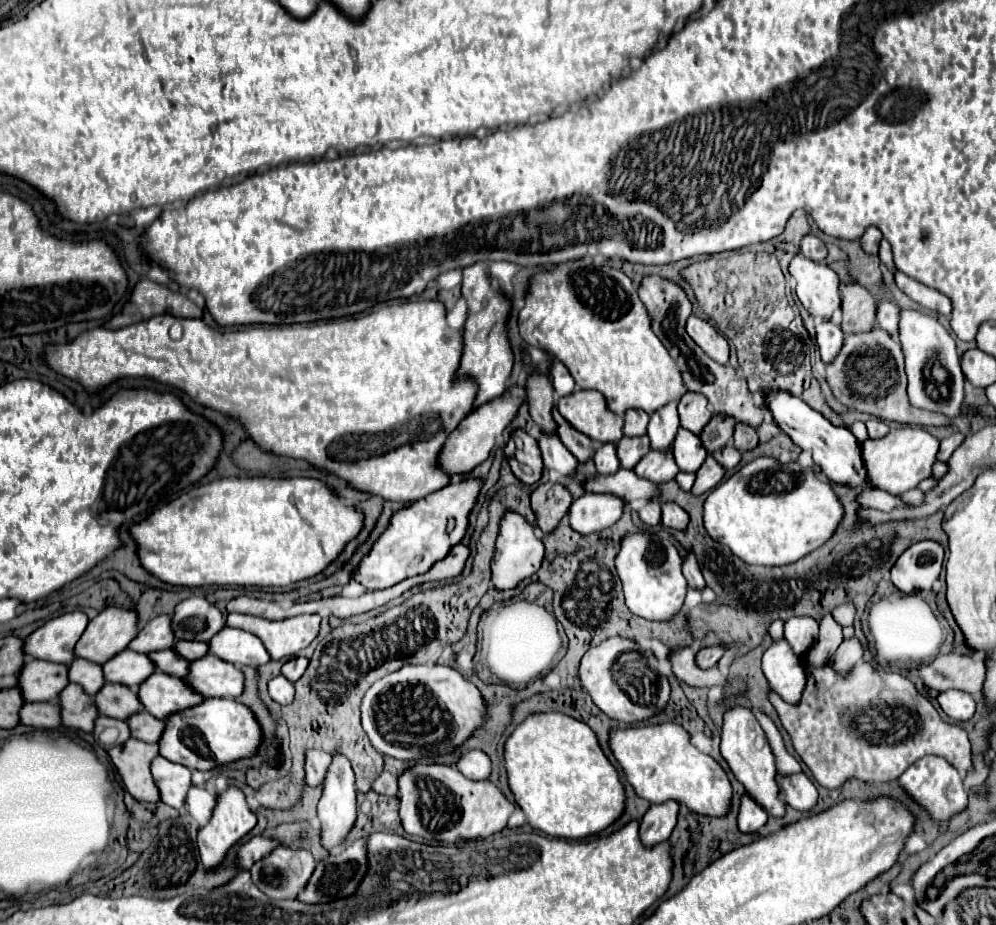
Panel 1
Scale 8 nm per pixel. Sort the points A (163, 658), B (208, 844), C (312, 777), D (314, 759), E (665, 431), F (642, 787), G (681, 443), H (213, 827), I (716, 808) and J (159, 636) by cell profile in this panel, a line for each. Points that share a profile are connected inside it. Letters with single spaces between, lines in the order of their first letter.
A
B H
C D
E
F I
G
J

